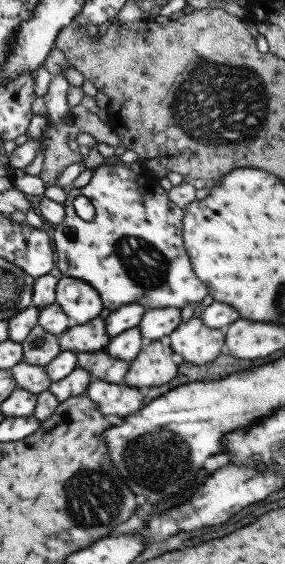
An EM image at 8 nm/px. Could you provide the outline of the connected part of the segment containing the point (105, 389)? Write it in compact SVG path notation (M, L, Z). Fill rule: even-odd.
M93 379L87 386L87 397L104 415L119 417L133 414L142 406L143 395L135 387Z

